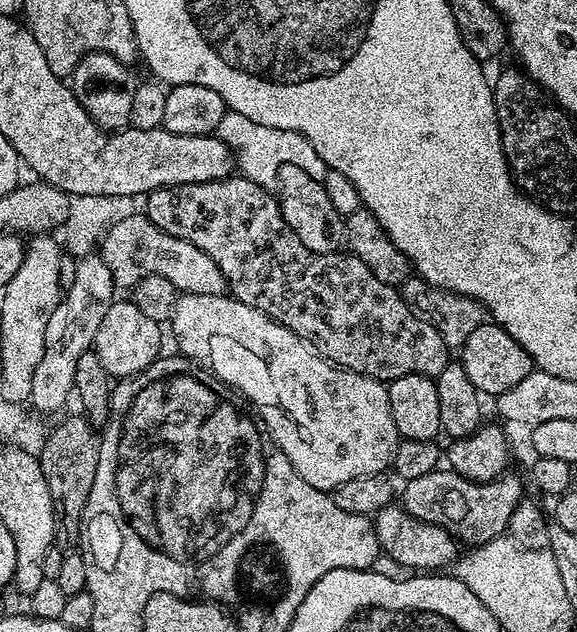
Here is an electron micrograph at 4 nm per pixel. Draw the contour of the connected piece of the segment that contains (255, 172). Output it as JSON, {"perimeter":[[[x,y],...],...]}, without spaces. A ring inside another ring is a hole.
{"perimeter":[[[229,111],[221,119],[217,135],[225,143],[225,147],[231,149],[238,172],[263,189],[271,189],[276,184],[279,169],[286,165],[301,167],[301,171],[305,171],[309,179],[318,181],[323,181],[327,174],[327,164],[321,159],[321,155],[317,155],[317,151],[313,151],[313,143],[309,143],[305,135],[297,135],[297,131],[261,127],[261,123],[253,123],[253,119],[245,119],[245,115]]]}

